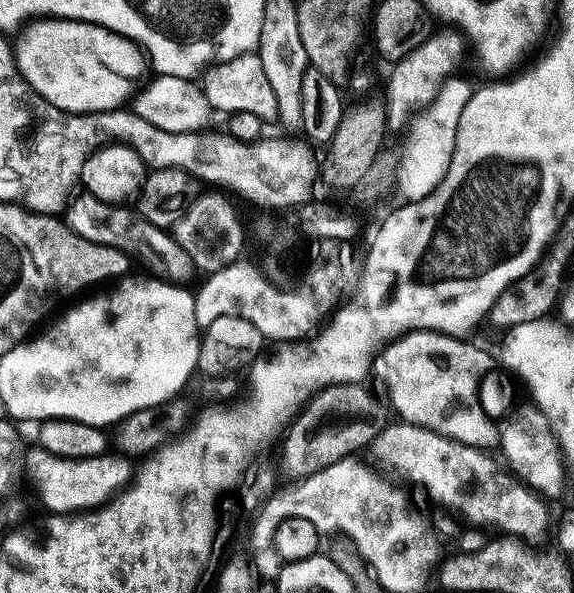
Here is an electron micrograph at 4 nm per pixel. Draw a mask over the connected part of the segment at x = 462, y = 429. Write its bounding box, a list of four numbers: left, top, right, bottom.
[377,331,503,450]

